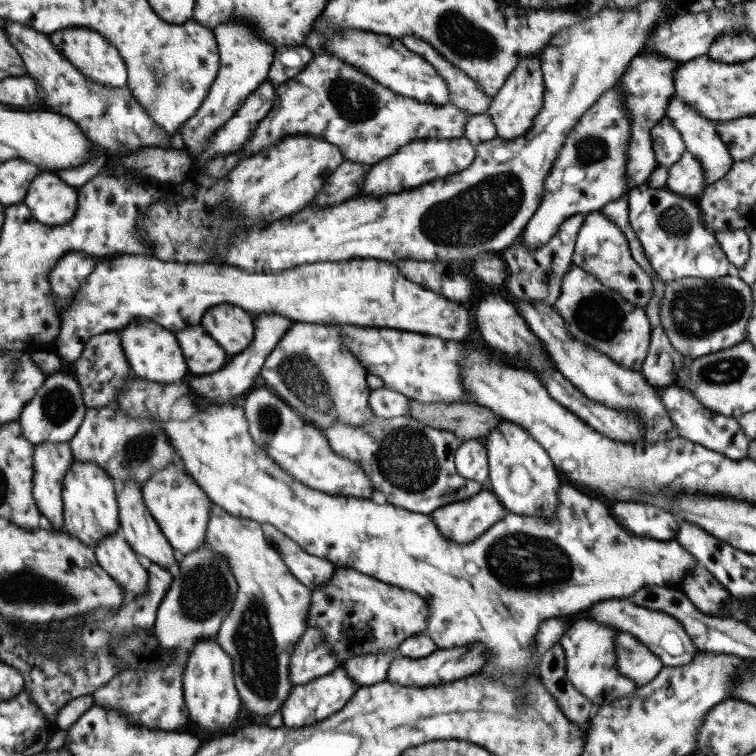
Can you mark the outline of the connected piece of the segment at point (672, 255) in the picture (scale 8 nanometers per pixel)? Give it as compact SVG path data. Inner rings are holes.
M646 183L629 189L625 199L629 224L649 266L663 284L683 277L719 278L733 272L714 233L702 227L695 199L677 195L666 188L653 189Z

